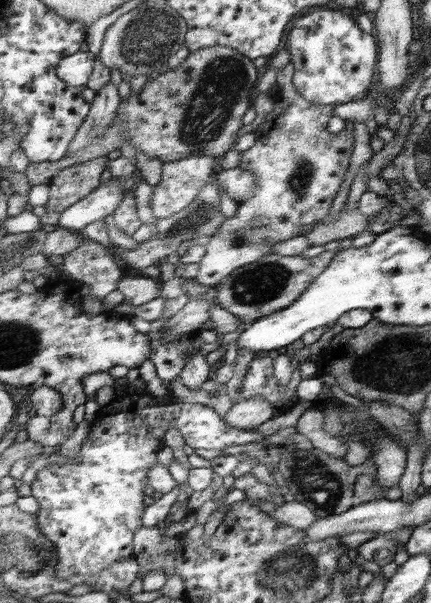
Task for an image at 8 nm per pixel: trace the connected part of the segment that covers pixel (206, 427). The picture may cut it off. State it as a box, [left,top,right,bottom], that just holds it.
[30,390,265,578]

